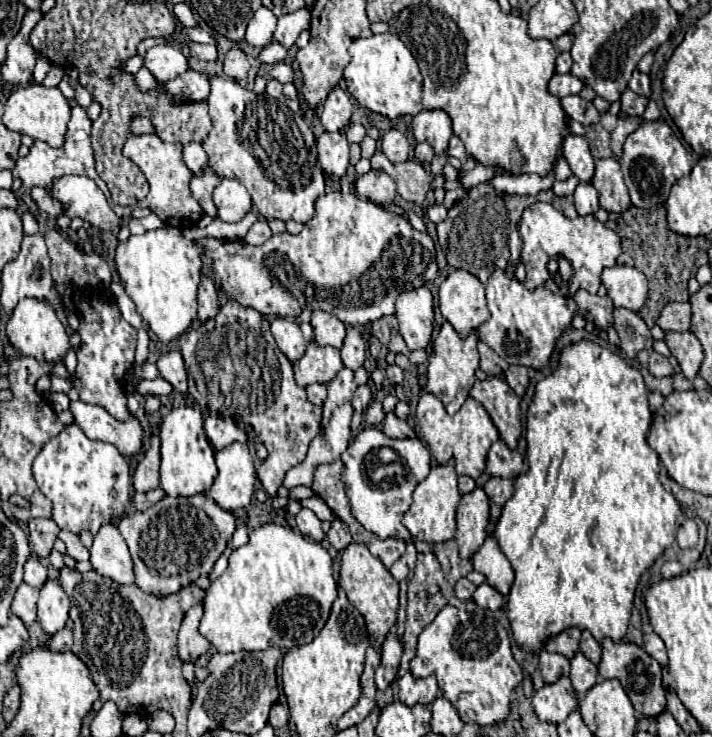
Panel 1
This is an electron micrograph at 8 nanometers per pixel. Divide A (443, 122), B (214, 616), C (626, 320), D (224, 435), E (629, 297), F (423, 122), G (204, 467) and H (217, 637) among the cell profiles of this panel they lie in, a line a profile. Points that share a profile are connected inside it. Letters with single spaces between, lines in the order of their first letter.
A F
B H
C
D
E
G

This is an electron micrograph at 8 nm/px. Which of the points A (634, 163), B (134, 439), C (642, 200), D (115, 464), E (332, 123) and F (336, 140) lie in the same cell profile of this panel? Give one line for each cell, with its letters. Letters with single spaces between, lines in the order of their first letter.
A C
B
D
E
F

